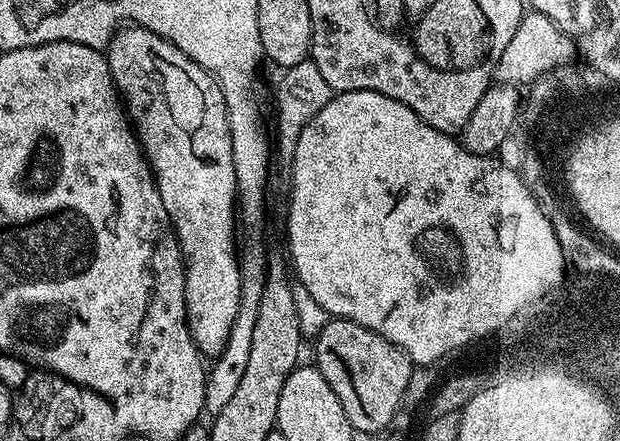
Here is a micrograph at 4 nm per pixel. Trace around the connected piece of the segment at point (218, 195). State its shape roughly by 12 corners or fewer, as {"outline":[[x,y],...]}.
{"outline":[[166,37],[106,50],[184,258],[188,330],[240,306],[238,194],[216,80]]}

